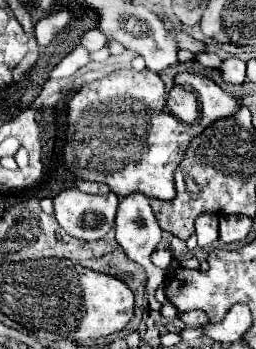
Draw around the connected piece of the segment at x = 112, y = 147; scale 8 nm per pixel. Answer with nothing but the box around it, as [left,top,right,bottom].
[65,69,239,197]

